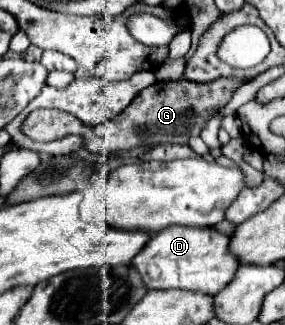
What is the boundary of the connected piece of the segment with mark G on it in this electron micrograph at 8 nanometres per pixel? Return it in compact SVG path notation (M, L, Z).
M224 78L224 80L216 80L216 82L208 82L208 84L192 84L188 80L176 80L176 82L156 82L148 88L144 88L130 104L126 110L122 110L118 116L114 116L112 120L100 124L100 126L80 126L80 138L84 140L84 148L88 148L90 152L98 152L104 154L108 150L130 150L130 148L150 148L154 144L160 142L170 142L170 144L186 144L190 136L198 136L202 124L222 106L228 104L228 100L232 98L232 94L236 92L236 88L240 86L240 82L236 82L234 78Z

